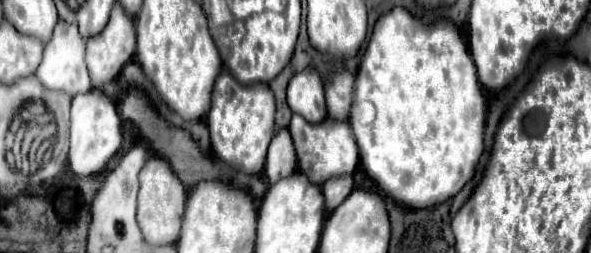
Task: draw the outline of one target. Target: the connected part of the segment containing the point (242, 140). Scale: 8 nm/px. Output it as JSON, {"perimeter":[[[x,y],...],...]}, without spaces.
{"perimeter":[[[223,70],[213,86],[207,126],[211,132],[211,150],[217,158],[247,174],[261,172],[275,126],[275,98],[271,88],[267,84],[245,86],[237,82],[227,70]]]}

